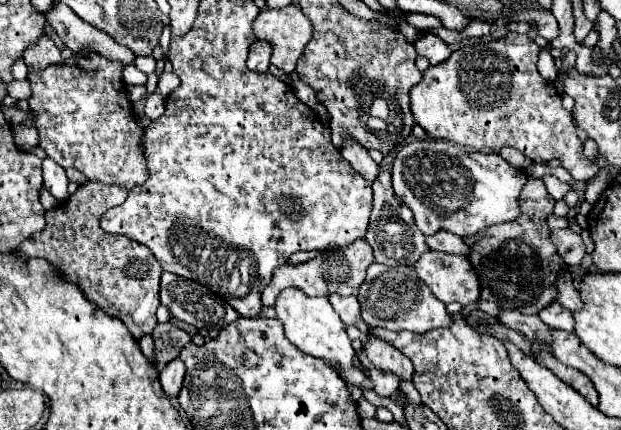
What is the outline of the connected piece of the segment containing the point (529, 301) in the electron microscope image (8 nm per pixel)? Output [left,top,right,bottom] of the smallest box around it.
[464,180,566,314]

